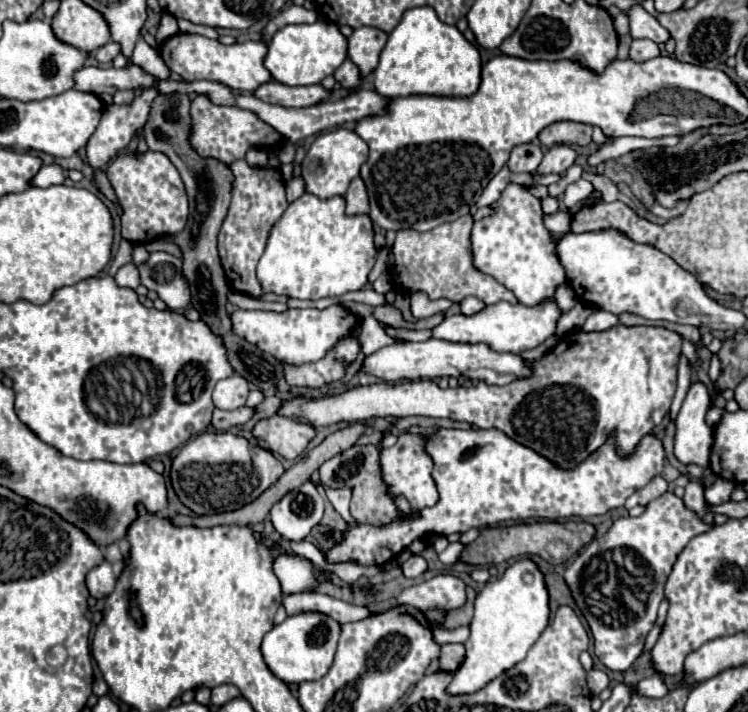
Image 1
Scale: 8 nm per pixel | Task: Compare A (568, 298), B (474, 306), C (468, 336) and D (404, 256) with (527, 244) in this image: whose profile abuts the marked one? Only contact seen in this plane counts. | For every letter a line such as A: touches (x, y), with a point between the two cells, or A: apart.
A: touches (556, 289)
B: apart
C: touches (536, 305)
D: touches (485, 272)

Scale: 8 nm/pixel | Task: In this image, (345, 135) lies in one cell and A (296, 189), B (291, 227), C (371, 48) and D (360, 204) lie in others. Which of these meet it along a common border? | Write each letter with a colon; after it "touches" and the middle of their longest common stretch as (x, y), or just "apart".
A: touches (303, 179)
B: touches (323, 198)
C: apart
D: touches (350, 183)

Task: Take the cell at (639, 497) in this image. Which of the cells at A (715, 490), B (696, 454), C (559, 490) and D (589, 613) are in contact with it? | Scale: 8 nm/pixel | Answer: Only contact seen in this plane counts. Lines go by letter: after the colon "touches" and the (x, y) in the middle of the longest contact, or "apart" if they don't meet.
A: apart
B: apart
C: touches (640, 487)
D: touches (658, 497)

